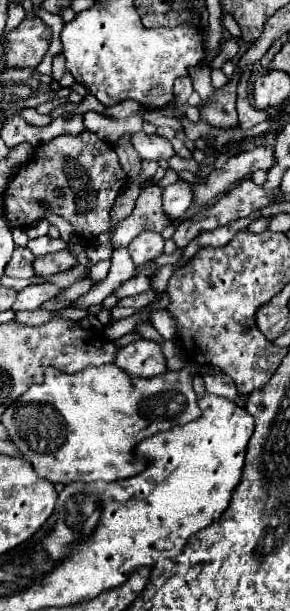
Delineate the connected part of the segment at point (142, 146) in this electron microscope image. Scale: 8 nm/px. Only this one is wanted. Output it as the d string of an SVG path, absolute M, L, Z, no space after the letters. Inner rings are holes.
M139 131L139 133L131 135L129 143L137 151L139 159L153 159L153 161L165 159L167 161L169 157L175 155L171 143L161 135L145 135L143 131Z

